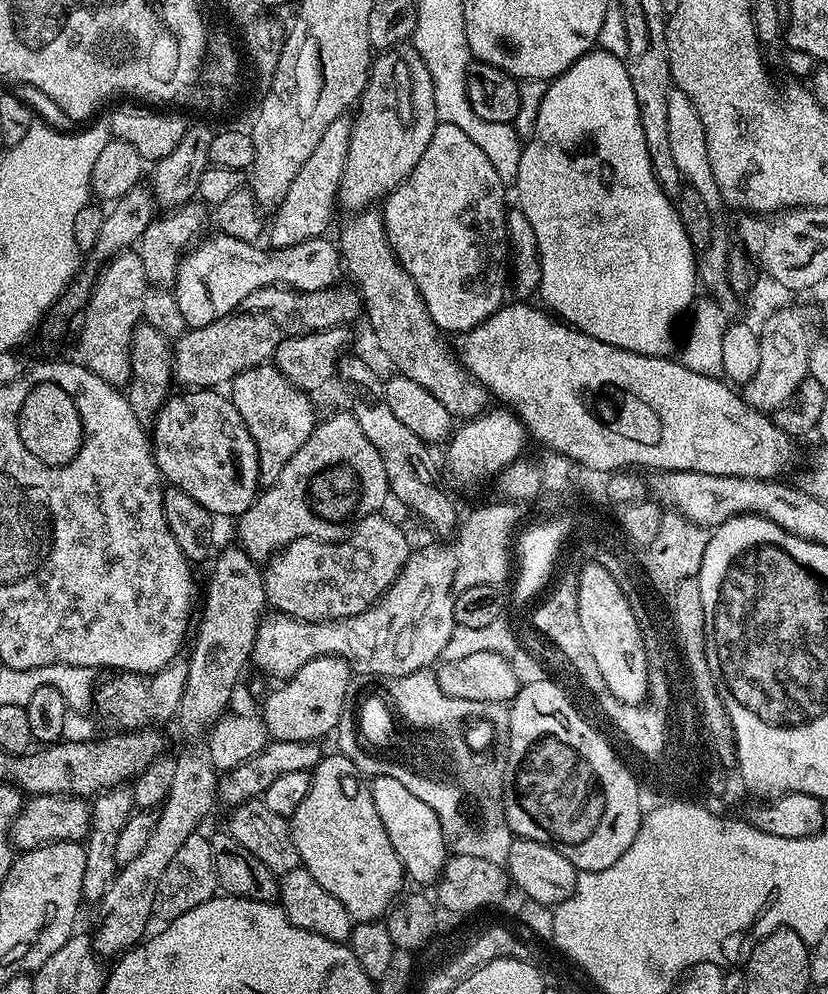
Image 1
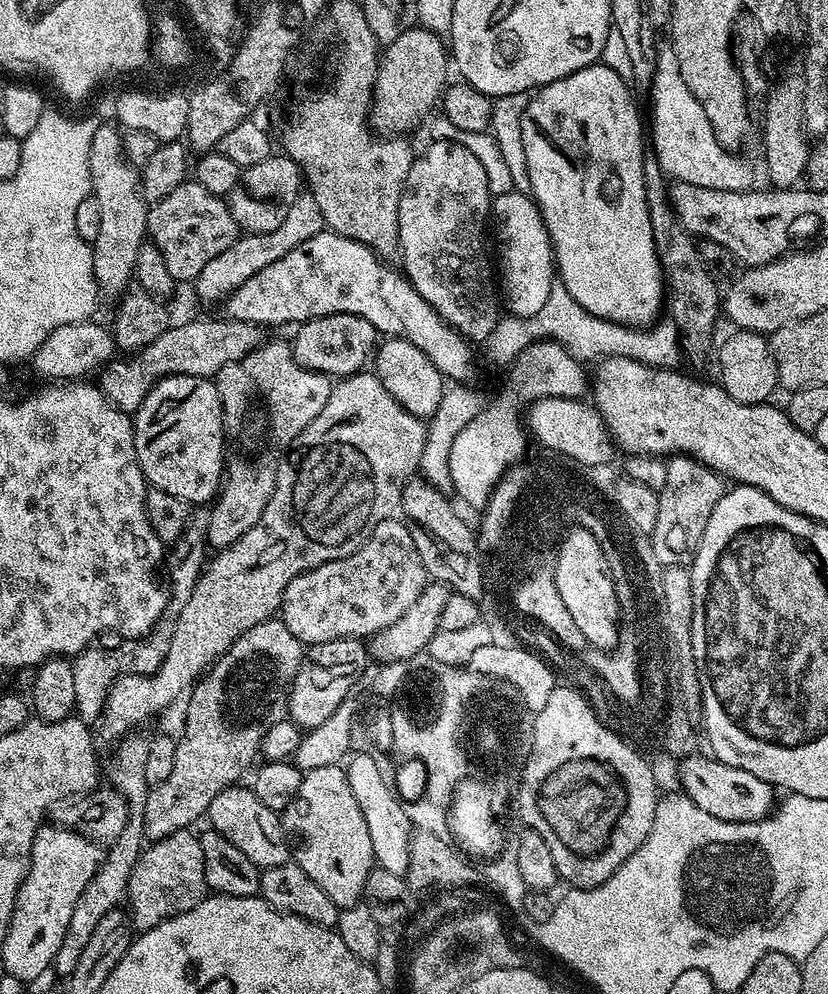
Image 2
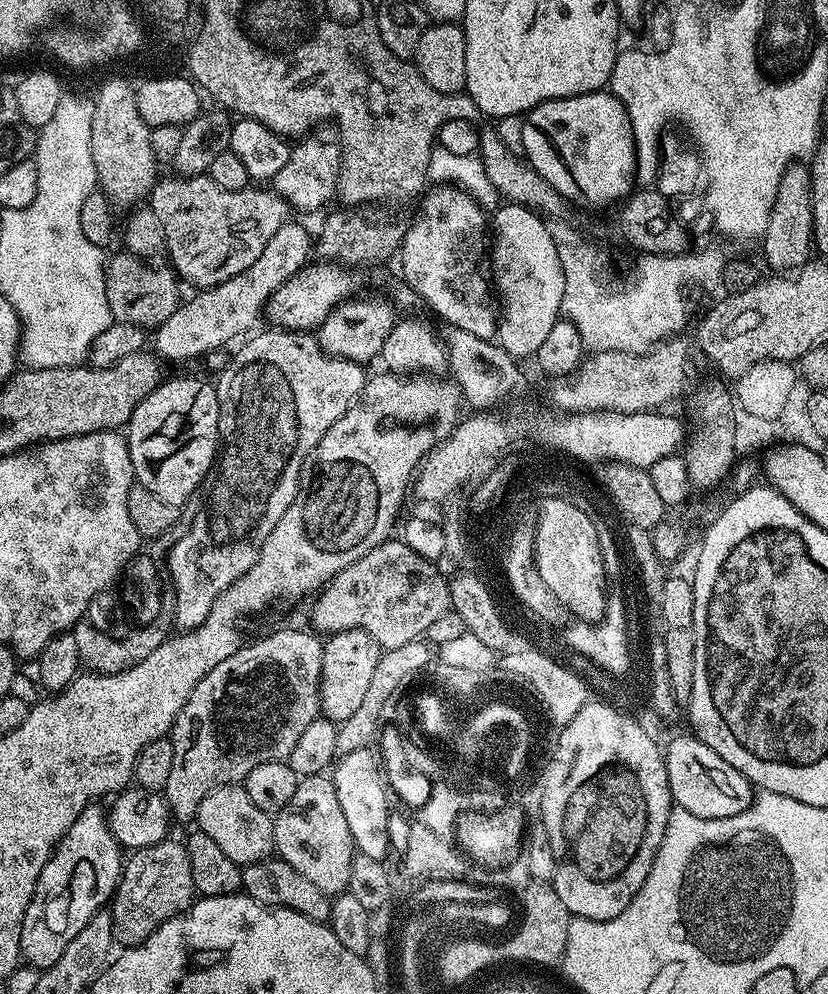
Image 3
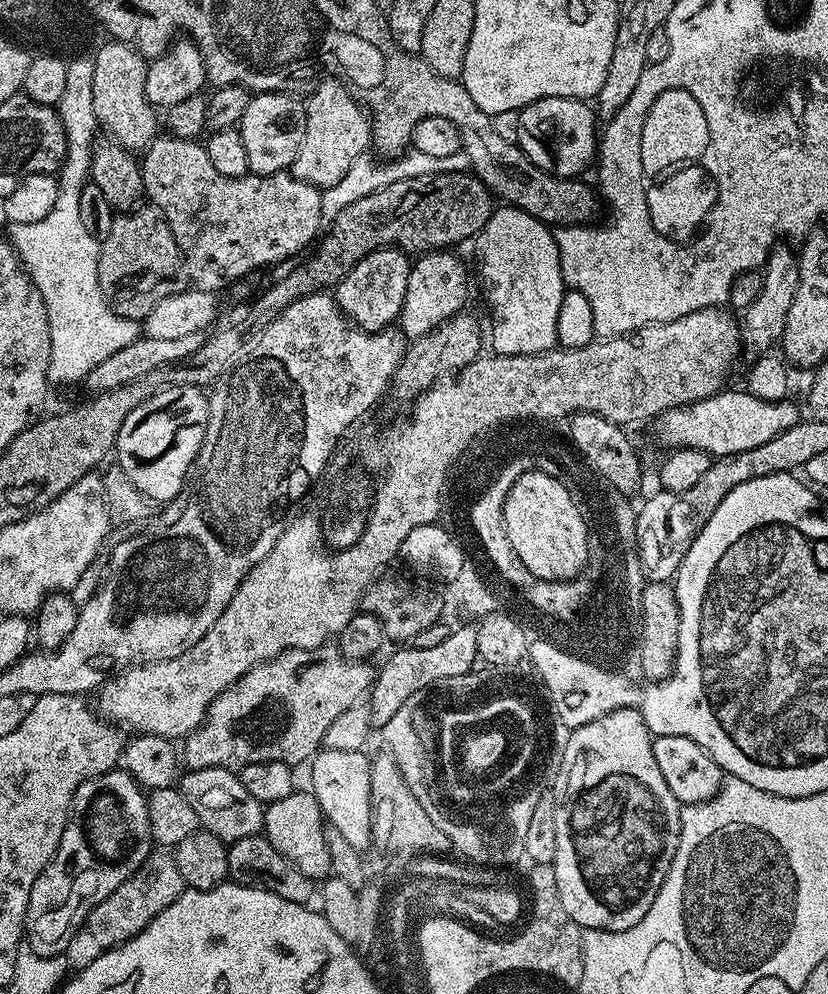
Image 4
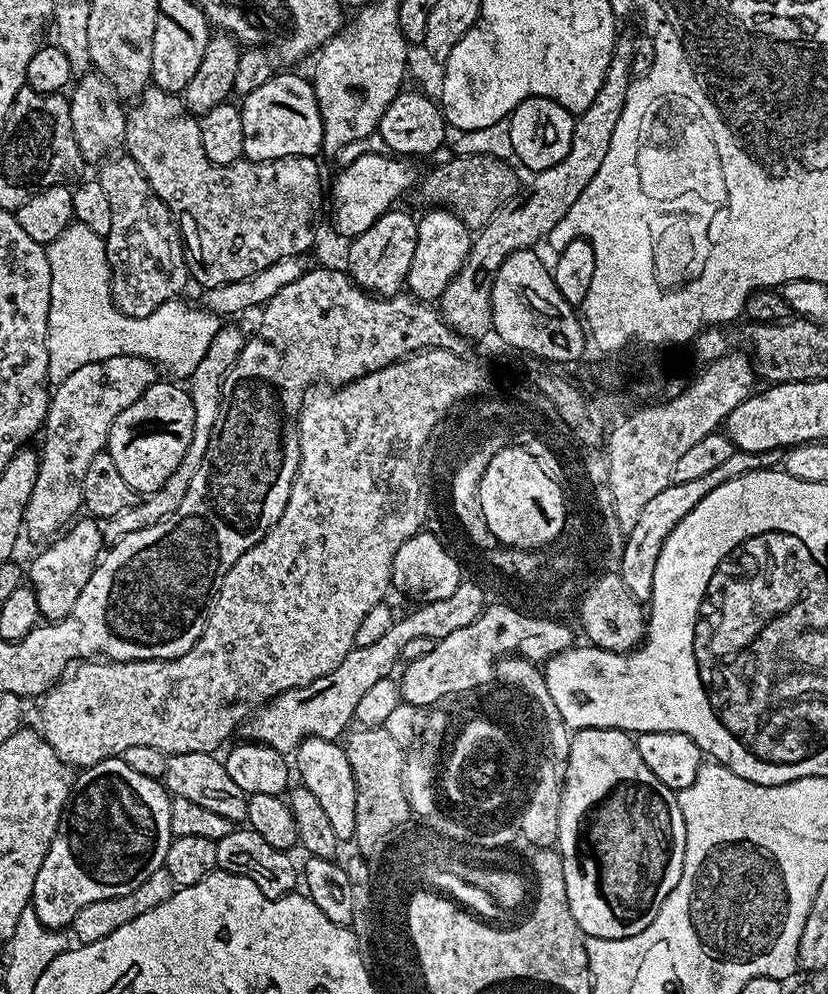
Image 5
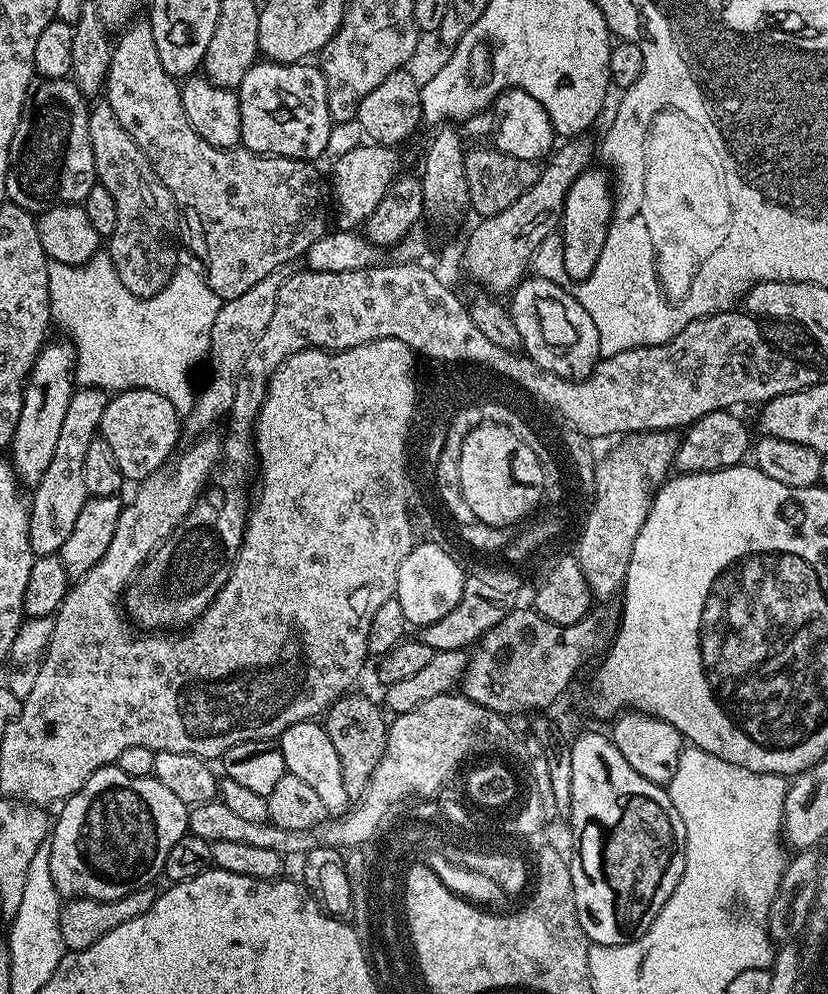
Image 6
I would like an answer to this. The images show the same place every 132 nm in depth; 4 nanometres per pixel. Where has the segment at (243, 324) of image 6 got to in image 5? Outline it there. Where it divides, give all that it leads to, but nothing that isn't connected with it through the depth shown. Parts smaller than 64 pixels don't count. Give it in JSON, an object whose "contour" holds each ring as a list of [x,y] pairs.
{"contour":[[[222,326],[218,334],[214,334],[210,350],[206,350],[202,362],[198,362],[198,366],[192,371],[190,383],[187,385],[190,398],[194,402],[194,438],[190,440],[190,450],[186,450],[186,458],[182,458],[178,470],[167,479],[166,486],[162,486],[157,492],[147,493],[146,498],[141,499],[130,510],[124,510],[122,514],[103,521],[105,545],[116,544],[126,534],[134,534],[134,530],[146,530],[162,522],[167,516],[174,514],[178,506],[182,506],[182,498],[186,498],[186,490],[190,490],[190,482],[194,482],[194,474],[198,474],[204,461],[208,439],[212,437],[216,425],[220,422],[220,409],[224,406],[224,383],[229,370],[240,357],[240,351],[244,349],[245,339],[245,333],[242,334],[238,329],[228,326]]]}

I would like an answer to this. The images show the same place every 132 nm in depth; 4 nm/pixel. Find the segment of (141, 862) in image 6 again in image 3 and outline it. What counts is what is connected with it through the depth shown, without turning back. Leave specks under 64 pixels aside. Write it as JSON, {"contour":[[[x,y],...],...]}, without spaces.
{"contour":[[[93,802],[74,818],[70,830],[55,845],[36,883],[30,906],[22,918],[20,955],[31,967],[43,970],[54,966],[62,950],[101,906],[109,903],[122,875],[122,849],[108,828],[106,812]]]}

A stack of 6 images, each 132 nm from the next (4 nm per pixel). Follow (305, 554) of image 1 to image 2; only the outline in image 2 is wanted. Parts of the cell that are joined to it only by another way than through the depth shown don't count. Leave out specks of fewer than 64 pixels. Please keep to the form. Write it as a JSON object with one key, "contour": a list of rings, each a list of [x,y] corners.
{"contour":[[[396,519],[378,522],[368,541],[352,556],[300,572],[286,586],[279,615],[301,644],[315,646],[347,636],[371,638],[398,622],[414,606],[430,577],[414,546],[409,525]]]}

